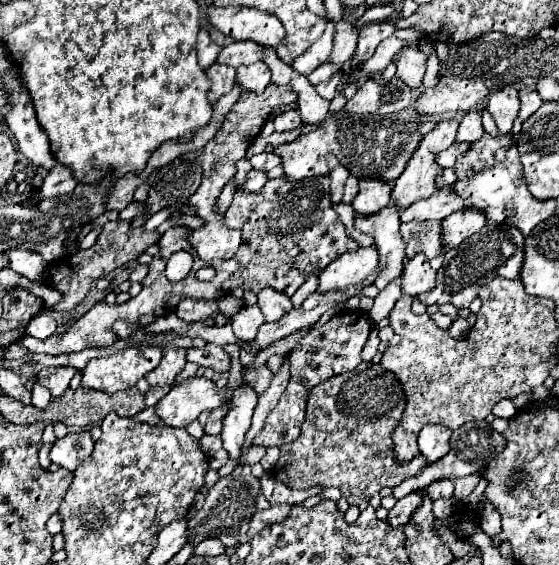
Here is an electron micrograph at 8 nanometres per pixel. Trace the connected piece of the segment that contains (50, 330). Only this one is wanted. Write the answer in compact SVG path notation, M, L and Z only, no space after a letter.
M41 312L41 314L37 314L37 316L31 318L31 322L27 326L27 334L33 336L33 338L37 338L37 340L45 340L45 338L49 338L49 336L55 334L55 326L57 324L55 324L53 316Z

